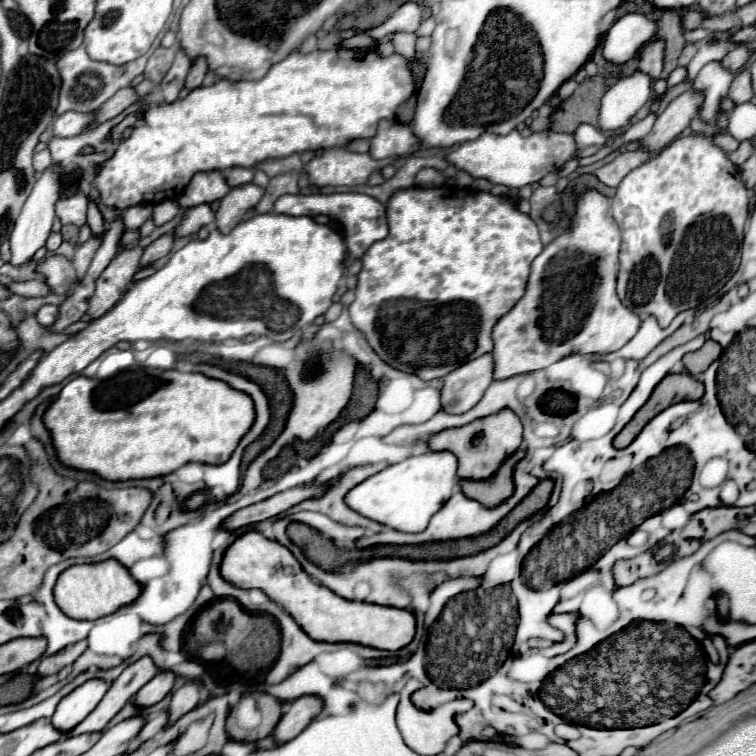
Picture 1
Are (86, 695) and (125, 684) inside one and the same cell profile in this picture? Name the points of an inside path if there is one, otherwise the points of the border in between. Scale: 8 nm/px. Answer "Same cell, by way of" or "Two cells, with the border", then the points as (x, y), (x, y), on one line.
Two cells, with the border (64, 735), (72, 731), (76, 725), (82, 723), (96, 709), (102, 697), (106, 695), (106, 691), (110, 688), (110, 684)

